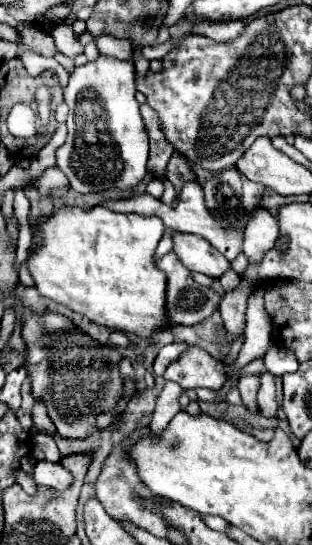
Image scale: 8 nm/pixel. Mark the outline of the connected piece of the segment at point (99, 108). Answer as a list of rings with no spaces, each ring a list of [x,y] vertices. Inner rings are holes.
[[[100,54],[94,62],[78,66],[64,88],[64,100],[70,106],[68,138],[56,158],[70,186],[78,194],[136,186],[146,174],[148,132],[136,102],[134,58],[116,60]]]

